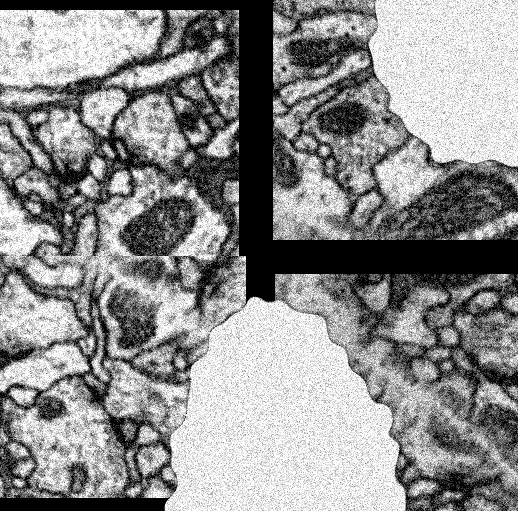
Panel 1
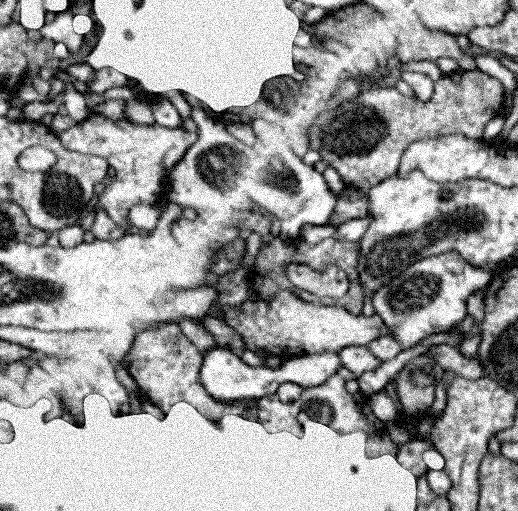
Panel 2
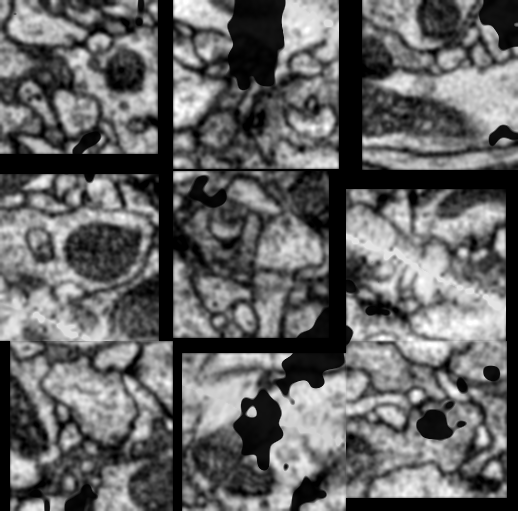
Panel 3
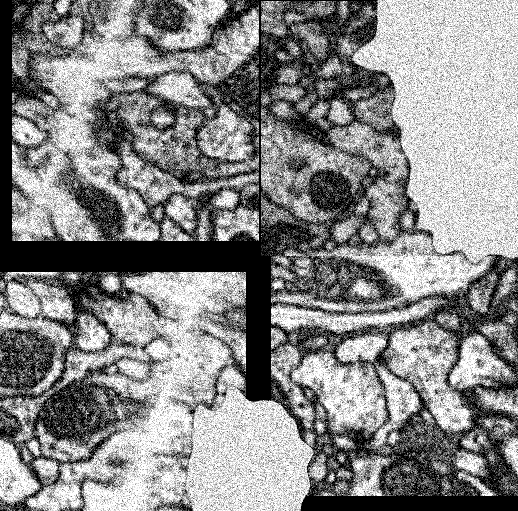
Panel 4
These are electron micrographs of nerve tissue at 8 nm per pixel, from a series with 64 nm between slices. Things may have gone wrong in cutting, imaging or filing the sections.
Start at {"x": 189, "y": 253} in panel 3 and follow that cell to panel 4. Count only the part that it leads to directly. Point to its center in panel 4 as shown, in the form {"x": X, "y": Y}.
{"x": 156, "y": 187}

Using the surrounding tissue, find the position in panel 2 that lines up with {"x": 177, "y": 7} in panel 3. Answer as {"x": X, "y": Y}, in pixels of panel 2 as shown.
{"x": 171, "y": 184}

